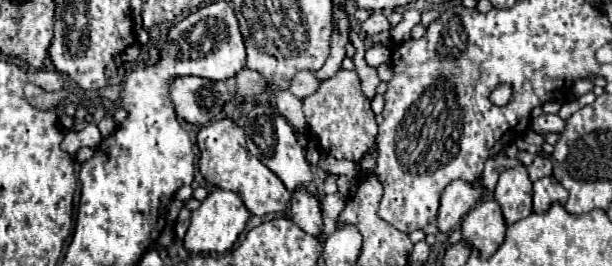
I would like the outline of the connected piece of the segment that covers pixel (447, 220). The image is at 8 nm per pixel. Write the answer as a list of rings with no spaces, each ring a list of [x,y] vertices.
[[[454,180],[446,186],[442,198],[440,198],[440,210],[436,216],[438,232],[448,234],[462,222],[462,218],[476,206],[478,196],[482,188],[476,188],[474,184],[468,184],[464,180]]]

